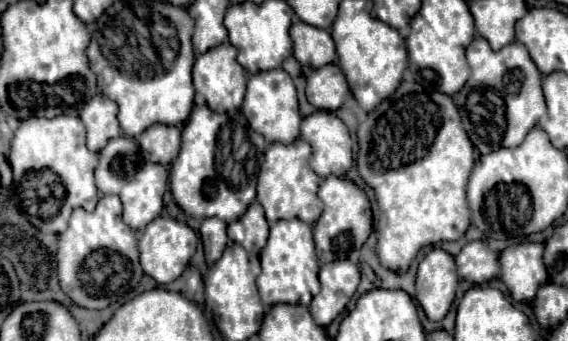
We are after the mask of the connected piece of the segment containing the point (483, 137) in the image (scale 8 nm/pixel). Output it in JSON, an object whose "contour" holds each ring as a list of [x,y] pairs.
{"contour":[[[475,37],[467,47],[467,61],[471,65],[471,77],[465,87],[453,95],[453,101],[461,113],[463,129],[471,143],[479,151],[493,151],[497,147],[519,147],[525,135],[535,127],[537,119],[547,113],[541,81],[543,75],[531,63],[527,49],[513,41],[507,47],[493,51],[483,37]]]}

